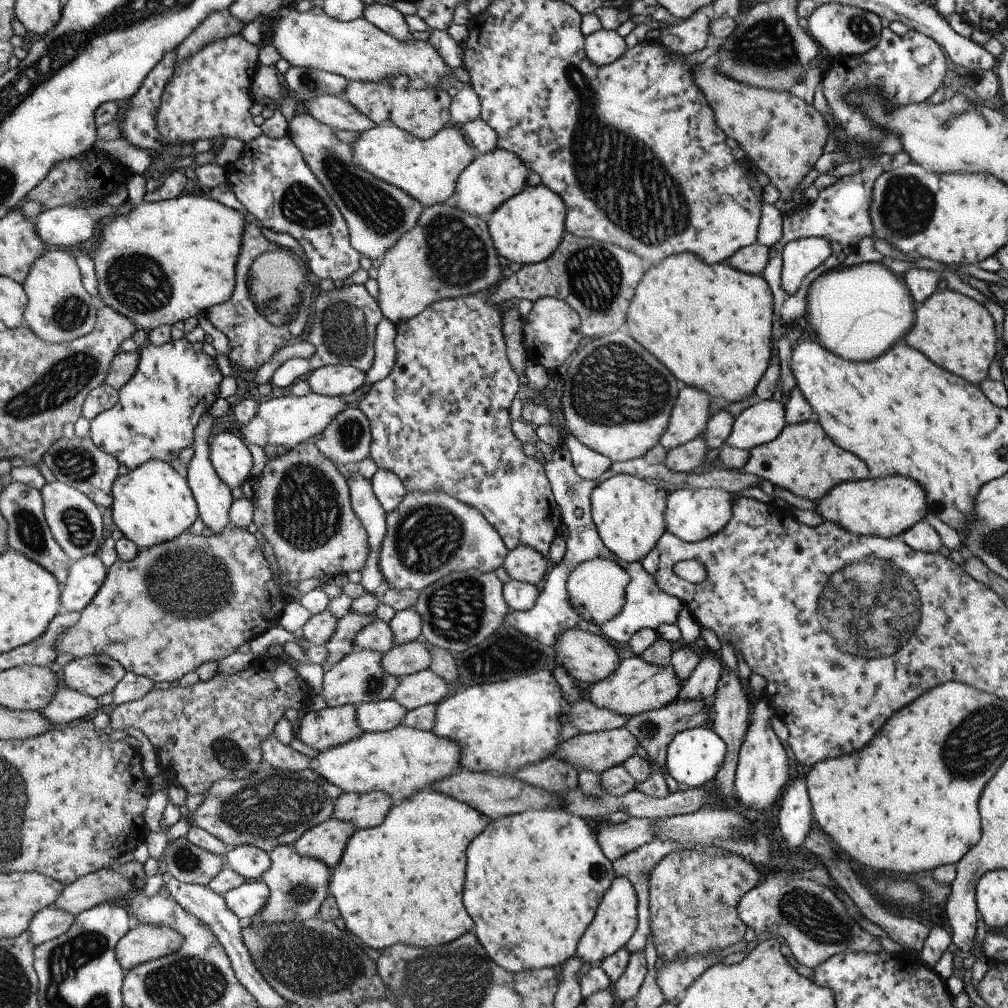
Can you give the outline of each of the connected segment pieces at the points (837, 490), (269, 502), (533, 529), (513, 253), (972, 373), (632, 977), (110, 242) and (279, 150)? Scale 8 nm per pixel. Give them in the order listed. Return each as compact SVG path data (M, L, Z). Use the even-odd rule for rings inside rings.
M905 476L868 477L864 480L848 481L834 486L816 504L818 516L826 522L842 526L846 532L856 536L901 536L906 529L926 516L926 492L911 478Z
M312 440L297 444L296 447L287 449L285 454L270 459L262 473L252 481L252 486L255 512L252 530L264 534L264 538L272 546L282 574L291 586L310 578L318 578L326 583L326 576L334 578L338 574L366 568L370 556L369 532L353 511L349 481Z
M478 292L470 296L461 296L458 298L444 299L434 302L418 313L418 316L410 320L402 320L398 323L395 338L395 363L392 372L386 378L375 382L370 386L368 394L359 402L359 408L369 419L371 428L370 454L378 468L394 472L404 484L407 492L446 492L456 500L468 506L478 508L484 515L484 518L494 527L494 530L502 537L506 548L509 551L517 546L526 545L540 552L542 556L548 557L550 544L552 540L559 536L562 519L560 516L560 507L555 501L550 481L546 476L545 465L541 464L533 456L526 456L524 453L523 442L512 432L510 420L510 407L516 398L516 392L520 388L520 380L514 372L508 357L506 356L506 343L504 343L504 334L502 333L502 318L504 310L498 309L497 304L488 300L488 293Z
M541 184L524 188L520 194L502 203L486 220L498 255L510 262L531 265L550 258L560 246L566 231L566 216L566 204L561 196Z
M953 289L935 291L922 304L915 306L916 320L904 341L910 348L926 354L938 366L962 378L981 384L988 379L988 368L998 354L998 336L993 315L976 300Z
M634 952L634 954L630 955L628 968L620 976L620 980L612 985L612 992L615 996L616 1004L621 1006L626 1001L638 996L638 991L646 976L646 966L644 952Z
M132 173L123 182L128 192L125 204L132 210L126 214L116 214L100 225L97 233L100 246L93 261L100 282L98 292L103 299L102 305L128 316L134 324L149 332L162 324L172 327L180 320L185 322L233 298L242 234L244 226L250 221L239 210L196 194L146 202L146 182L145 176L138 173Z
M262 133L247 143L242 154L227 167L226 180L229 190L264 230L290 234L302 246L310 270L318 278L344 280L361 267L361 253L351 245L345 217L289 136L274 140Z

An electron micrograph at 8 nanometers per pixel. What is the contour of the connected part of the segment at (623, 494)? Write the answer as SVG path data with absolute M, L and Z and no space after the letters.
M617 474L601 482L591 494L592 518L606 548L626 562L638 562L648 556L666 532L666 499L669 492L646 479Z

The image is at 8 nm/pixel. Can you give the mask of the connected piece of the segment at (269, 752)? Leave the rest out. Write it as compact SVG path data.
M274 735L263 745L262 756L272 767L283 771L302 772L312 766L312 760L308 756L290 745L282 744Z

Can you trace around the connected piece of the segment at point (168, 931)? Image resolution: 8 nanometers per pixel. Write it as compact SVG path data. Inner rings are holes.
M133 924L128 934L117 943L117 956L122 968L132 970L139 964L168 956L182 948L182 934L164 924Z

